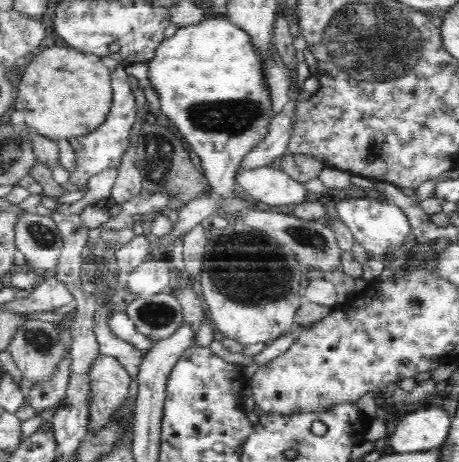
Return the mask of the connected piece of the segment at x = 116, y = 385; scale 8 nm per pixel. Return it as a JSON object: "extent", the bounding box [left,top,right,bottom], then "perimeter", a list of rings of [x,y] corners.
{"extent":[88,355,131,434],"perimeter":[[[98,355],[88,371],[89,378],[89,417],[88,434],[104,428],[116,412],[116,404],[128,398],[131,376],[127,369],[114,356]]]}

